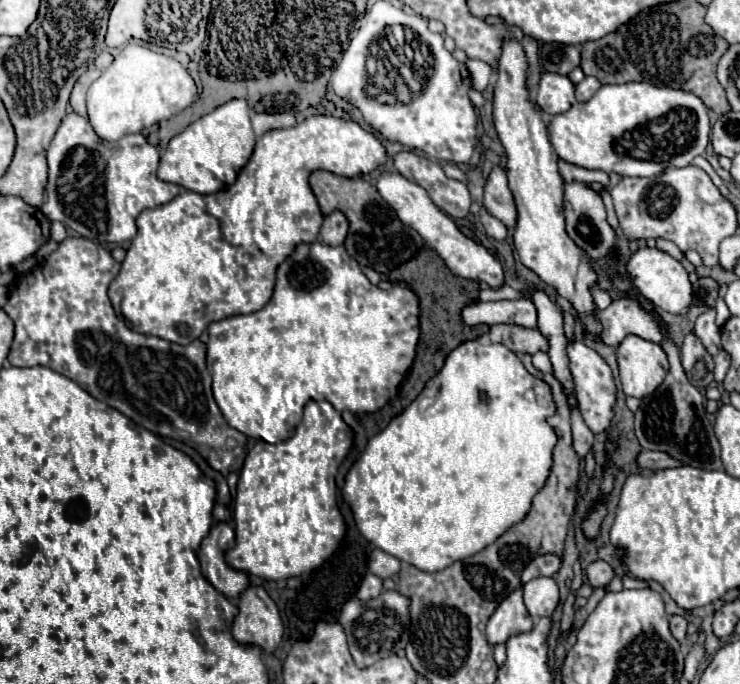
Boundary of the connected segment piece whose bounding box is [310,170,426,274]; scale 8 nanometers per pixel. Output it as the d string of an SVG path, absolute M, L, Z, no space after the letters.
M316 170L310 174L310 188L316 194L324 216L332 210L340 210L348 218L350 230L344 248L358 264L370 266L380 274L390 274L394 268L414 258L426 246L422 236L402 224L390 204L382 200L376 186L366 182L364 178L342 178L326 170Z

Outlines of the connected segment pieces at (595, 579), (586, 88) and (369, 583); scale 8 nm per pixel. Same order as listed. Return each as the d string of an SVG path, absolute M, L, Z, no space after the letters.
M596 560L588 566L588 580L592 586L606 586L614 578L614 570L608 562Z
M586 76L580 84L576 84L576 100L578 102L586 102L590 100L590 96L594 96L594 92L598 92L600 88L600 80L594 76Z
M366 574L360 588L358 588L358 598L360 600L372 600L374 596L378 596L382 592L382 580L374 574Z

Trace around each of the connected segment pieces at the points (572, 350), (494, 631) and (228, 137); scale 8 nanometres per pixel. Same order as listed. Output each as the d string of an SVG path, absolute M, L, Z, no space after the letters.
M574 340L574 344L568 344L568 358L570 358L570 370L574 376L574 386L576 386L576 400L580 406L580 412L588 424L588 428L598 434L610 428L612 416L614 416L614 402L616 402L616 384L612 378L612 372L604 358L586 346L584 342Z
M522 586L516 588L508 598L504 598L494 614L486 624L486 636L490 644L506 642L512 634L528 632L534 626L524 600L522 600Z
M230 100L170 140L166 152L160 156L158 178L198 194L214 194L236 180L238 170L248 162L252 150L254 130L248 116L248 104L246 100Z

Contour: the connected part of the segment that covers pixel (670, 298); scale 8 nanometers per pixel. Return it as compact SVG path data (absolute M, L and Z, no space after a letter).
M646 246L632 252L630 260L626 262L626 272L630 274L632 284L638 288L638 292L648 298L656 308L672 314L686 314L688 306L692 304L692 286L688 280L688 272L676 258L658 250L656 246Z

